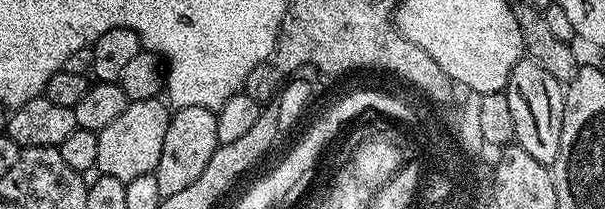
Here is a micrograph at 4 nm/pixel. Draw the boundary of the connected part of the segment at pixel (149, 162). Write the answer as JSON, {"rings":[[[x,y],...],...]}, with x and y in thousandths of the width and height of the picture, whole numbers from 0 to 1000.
{"rings":[[[263,469],[213,488],[192,574],[164,627],[157,813],[175,847],[195,847],[203,876],[221,866],[221,847],[253,833],[261,751],[268,751],[268,670],[274,656],[279,565],[279,498]]]}

